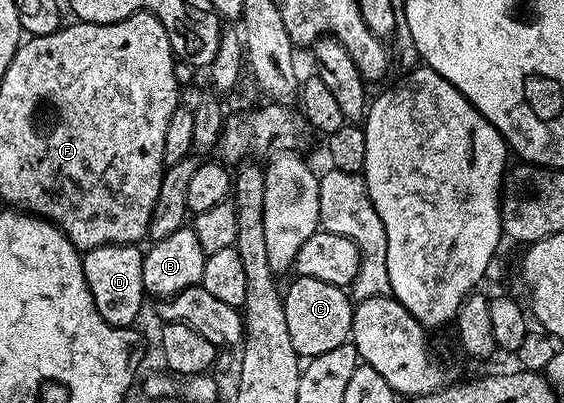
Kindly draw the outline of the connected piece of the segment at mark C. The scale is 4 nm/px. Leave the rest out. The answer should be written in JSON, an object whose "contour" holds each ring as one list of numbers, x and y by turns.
{"contour":[[299,275,291,280,290,288,287,286,284,291,284,317,288,321,288,337,292,337,292,349,296,349,298,356,309,361,348,342,355,309,351,296,343,288,316,277]]}

